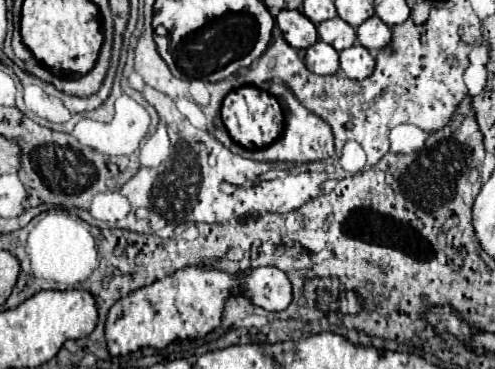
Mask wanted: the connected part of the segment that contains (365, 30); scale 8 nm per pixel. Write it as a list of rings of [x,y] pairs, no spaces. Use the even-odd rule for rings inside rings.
[[[369,17],[357,27],[357,41],[367,49],[383,49],[391,41],[391,29],[379,17]]]

